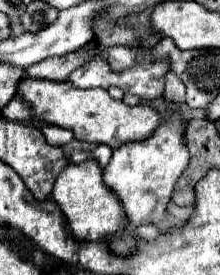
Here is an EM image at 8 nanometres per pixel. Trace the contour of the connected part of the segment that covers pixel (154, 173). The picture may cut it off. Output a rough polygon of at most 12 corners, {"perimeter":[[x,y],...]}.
{"perimeter":[[163,121],[151,139],[113,151],[103,183],[119,197],[127,231],[119,257],[133,229],[165,219],[187,165],[183,125]]}

